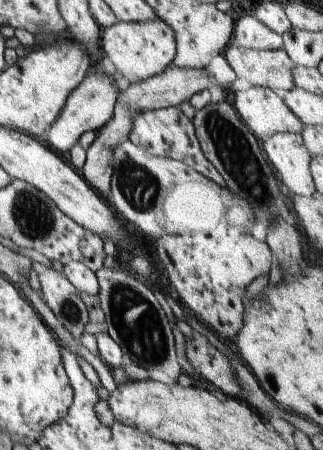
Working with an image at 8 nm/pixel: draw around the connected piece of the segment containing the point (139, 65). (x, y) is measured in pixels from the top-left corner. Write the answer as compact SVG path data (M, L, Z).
M159 18L142 23L118 23L104 29L100 44L108 64L126 85L140 83L164 72L174 62L177 55L177 42L174 31Z

